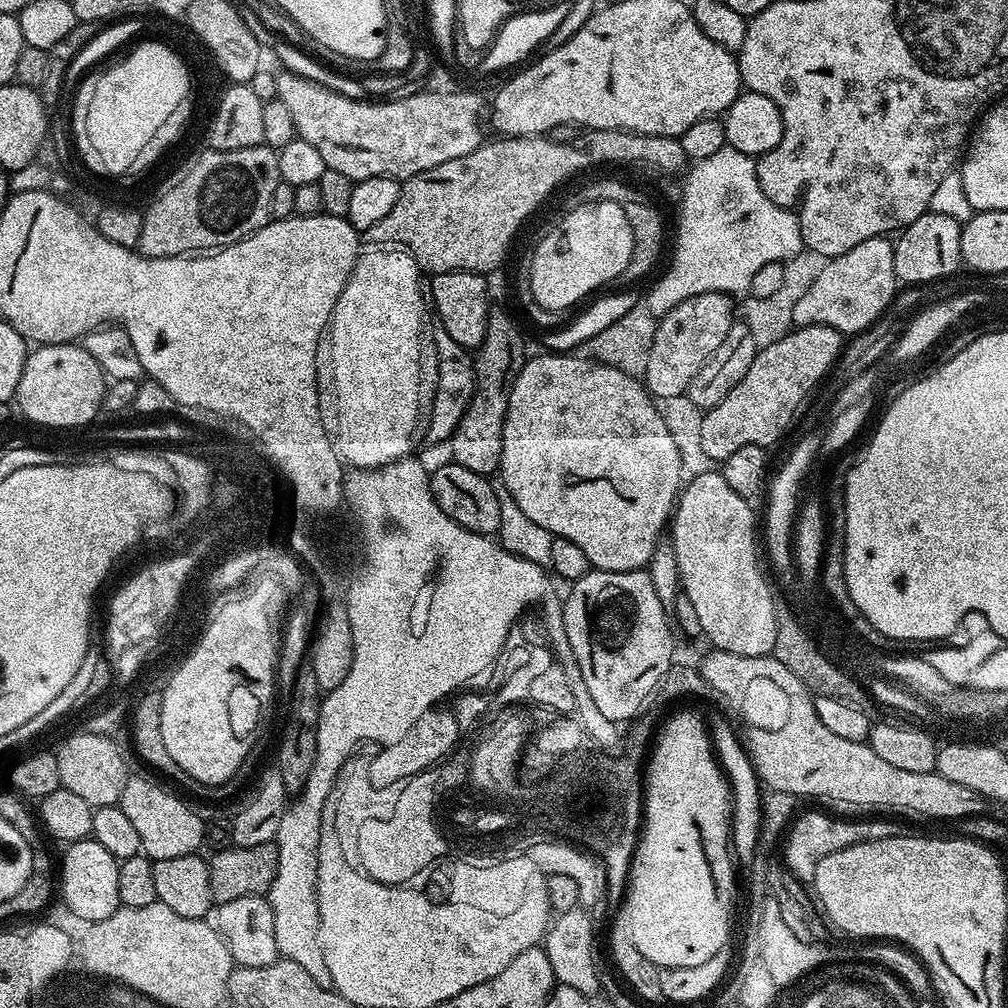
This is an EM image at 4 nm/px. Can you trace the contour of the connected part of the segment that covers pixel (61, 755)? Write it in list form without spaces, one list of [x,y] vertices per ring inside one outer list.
[[[80,730],[77,736],[70,737],[61,748],[55,749],[62,787],[78,794],[78,798],[83,798],[94,810],[119,805],[124,783],[130,775],[130,769],[124,765],[124,756],[115,743],[113,737],[100,737]]]

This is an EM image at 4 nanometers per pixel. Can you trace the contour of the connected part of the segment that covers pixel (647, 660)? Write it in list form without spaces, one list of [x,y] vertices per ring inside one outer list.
[[[589,570],[582,579],[575,581],[569,588],[572,589],[569,590],[568,596],[566,592],[562,600],[564,625],[566,638],[570,638],[570,650],[574,650],[578,670],[582,670],[582,682],[586,682],[590,698],[594,698],[598,710],[604,717],[617,722],[625,722],[624,720],[628,719],[631,721],[641,711],[639,708],[643,706],[644,699],[659,689],[660,680],[673,666],[673,629],[670,627],[669,613],[658,600],[653,583],[644,570],[635,572]]]

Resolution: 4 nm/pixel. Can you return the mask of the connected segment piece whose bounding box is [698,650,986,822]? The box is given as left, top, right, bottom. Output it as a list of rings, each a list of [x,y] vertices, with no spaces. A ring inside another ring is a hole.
[[[719,650],[711,651],[706,653],[704,661],[698,664],[700,676],[703,683],[708,688],[712,687],[728,703],[729,710],[748,727],[745,732],[742,732],[742,743],[749,758],[752,760],[752,766],[756,769],[761,785],[774,790],[786,790],[797,798],[821,796],[824,800],[837,800],[840,804],[853,804],[856,808],[893,808],[896,812],[909,812],[912,816],[925,816],[928,820],[953,820],[953,822],[959,822],[969,816],[975,816],[985,811],[986,801],[983,796],[978,796],[974,790],[970,790],[966,786],[958,786],[958,782],[950,782],[950,778],[942,778],[940,772],[933,770],[923,772],[922,774],[914,774],[914,770],[898,770],[898,766],[890,766],[890,762],[885,762],[883,758],[878,758],[878,754],[874,754],[871,744],[867,742],[850,742],[850,738],[838,738],[838,734],[826,730],[826,726],[822,726],[822,718],[818,718],[816,713],[816,702],[813,693],[795,674],[790,670],[786,670],[786,666],[782,666],[782,662],[778,662],[775,655],[743,656],[742,654],[730,654],[729,652]]]

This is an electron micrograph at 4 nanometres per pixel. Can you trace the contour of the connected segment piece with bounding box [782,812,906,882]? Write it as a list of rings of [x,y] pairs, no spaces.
[[[808,812],[805,816],[799,816],[795,817],[794,823],[787,829],[786,839],[782,844],[782,860],[801,882],[815,881],[818,862],[822,862],[822,858],[830,858],[830,854],[838,850],[846,850],[850,846],[871,840],[902,836],[906,832],[906,828],[896,820],[839,820],[824,812]]]

